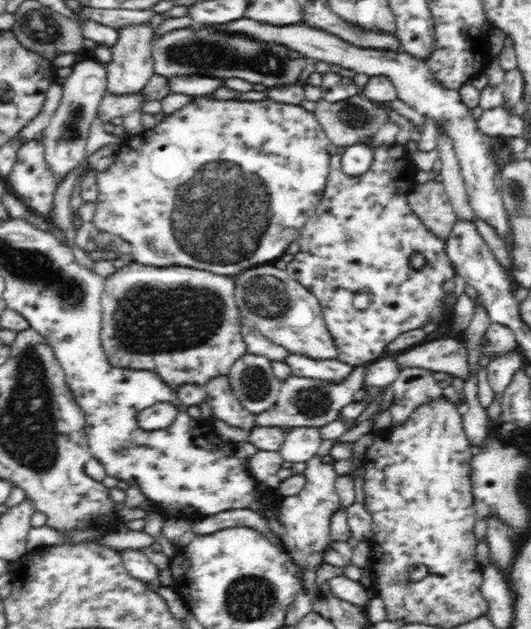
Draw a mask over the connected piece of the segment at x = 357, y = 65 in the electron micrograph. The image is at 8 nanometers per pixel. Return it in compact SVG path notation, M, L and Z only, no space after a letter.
M235 20L225 26L217 26L217 30L225 32L237 32L247 37L251 37L258 42L273 42L285 46L294 51L298 51L302 56L310 61L321 61L329 65L337 65L343 69L355 71L357 74L367 74L367 76L386 76L395 86L399 100L417 110L422 116L430 118L434 125L442 132L446 132L451 137L453 148L460 166L460 171L468 190L468 201L477 219L487 222L495 228L499 236L504 237L510 230L510 223L507 211L503 206L501 193L498 192L495 178L499 167L495 161L495 151L499 142L494 137L484 135L477 127L477 121L471 115L470 108L462 101L457 90L445 88L431 73L427 62L410 56L407 52L388 51L385 49L363 48L355 46L337 35L325 32L320 28L311 28L300 22L297 24L285 24L285 26L273 26L258 20Z

